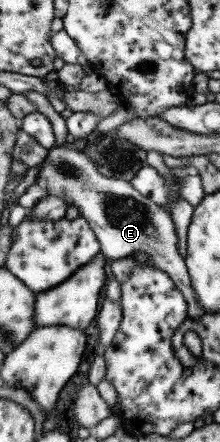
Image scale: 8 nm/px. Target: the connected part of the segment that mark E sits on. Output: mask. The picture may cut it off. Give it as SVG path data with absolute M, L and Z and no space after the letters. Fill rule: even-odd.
M54 145L46 150L48 153L38 165L34 183L25 189L16 203L27 211L43 197L52 194L62 196L64 202L76 207L78 216L88 222L98 240L102 256L111 260L142 256L150 266L162 271L173 281L187 304L188 319L199 319L204 311L196 304L185 263L178 254L178 239L170 213L138 193L129 181L110 179L98 173L92 159L76 149L70 149L70 145Z

